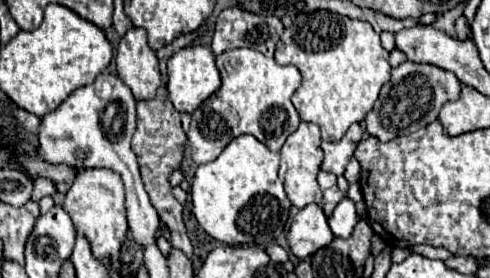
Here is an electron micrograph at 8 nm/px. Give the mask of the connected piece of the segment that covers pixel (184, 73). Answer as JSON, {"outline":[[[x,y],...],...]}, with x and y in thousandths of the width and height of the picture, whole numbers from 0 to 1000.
{"outline":[[[396,165],[396,173],[371,173],[363,194],[355,194],[343,216],[343,331],[347,367],[363,403],[392,410],[429,338],[437,338],[449,309],[449,266],[437,230],[437,194],[429,173]]]}

